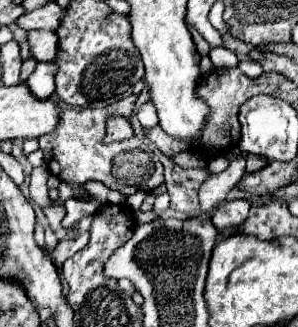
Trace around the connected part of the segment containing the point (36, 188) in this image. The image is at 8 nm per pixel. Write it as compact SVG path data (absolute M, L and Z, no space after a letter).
M44 166L34 168L30 174L30 198L40 206L52 206L52 200L48 196L48 188L46 188L46 180L48 180L48 170Z

